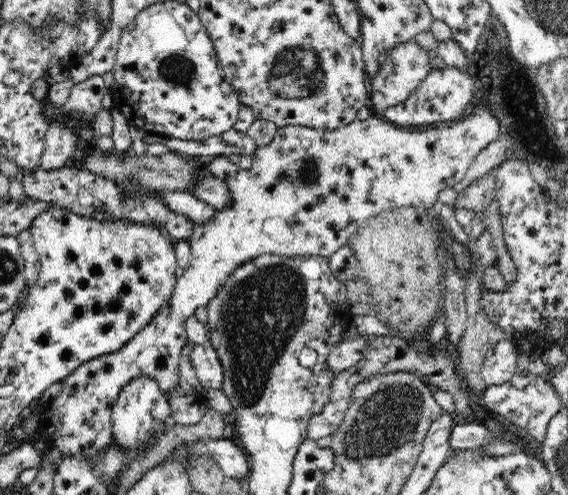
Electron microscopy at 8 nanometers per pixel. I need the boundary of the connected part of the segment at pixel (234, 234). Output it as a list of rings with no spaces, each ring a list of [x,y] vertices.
[[[475,107],[473,108],[472,113],[466,118],[459,120],[458,122],[451,123],[450,125],[438,125],[436,128],[425,127],[423,129],[413,129],[403,127],[398,127],[396,125],[387,122],[386,119],[381,119],[375,115],[370,115],[367,119],[355,119],[349,124],[340,126],[339,128],[333,130],[327,130],[326,128],[318,128],[306,125],[298,124],[286,124],[282,127],[278,127],[276,135],[271,139],[270,143],[266,145],[257,146],[253,151],[253,162],[251,166],[246,169],[237,167],[235,163],[230,162],[226,157],[218,156],[213,159],[209,159],[202,162],[202,166],[207,170],[209,175],[214,175],[221,180],[224,179],[230,190],[232,190],[232,200],[234,200],[234,205],[230,209],[224,211],[216,211],[217,217],[210,222],[205,222],[202,226],[195,225],[193,229],[193,235],[189,238],[188,242],[191,248],[190,260],[188,267],[183,269],[181,278],[177,279],[177,283],[172,291],[172,297],[163,303],[159,308],[156,314],[153,315],[153,318],[138,331],[137,334],[134,334],[129,342],[122,344],[122,347],[118,348],[118,351],[112,351],[108,355],[100,355],[83,365],[80,365],[75,371],[70,372],[70,375],[67,375],[64,378],[64,383],[62,383],[62,391],[60,395],[53,399],[43,410],[43,416],[39,419],[38,432],[40,432],[41,440],[46,443],[54,442],[56,447],[61,451],[62,455],[74,454],[80,455],[84,458],[98,453],[100,450],[103,450],[110,442],[114,441],[113,438],[113,425],[111,420],[111,413],[116,403],[118,392],[128,383],[134,376],[144,374],[154,378],[162,393],[166,393],[168,390],[174,390],[174,395],[170,397],[169,406],[171,409],[171,419],[172,422],[176,422],[182,425],[194,425],[198,423],[204,414],[207,412],[207,409],[204,408],[205,401],[201,400],[199,397],[189,396],[187,397],[183,393],[175,393],[175,387],[177,386],[179,380],[179,364],[181,352],[183,351],[184,345],[187,343],[187,335],[184,327],[187,317],[190,317],[197,307],[202,307],[210,303],[214,299],[214,295],[218,293],[218,289],[224,285],[227,275],[230,275],[231,271],[234,271],[236,267],[240,267],[242,263],[258,257],[258,255],[272,254],[278,256],[288,256],[288,257],[308,257],[308,256],[320,256],[324,258],[330,258],[336,251],[339,251],[342,247],[349,246],[350,240],[352,239],[353,234],[356,232],[356,228],[359,225],[363,225],[364,222],[369,217],[375,217],[385,210],[393,211],[404,206],[414,206],[416,208],[421,208],[422,210],[427,210],[430,207],[433,207],[439,199],[439,194],[442,190],[447,190],[452,187],[455,183],[458,183],[464,179],[467,169],[470,167],[470,164],[474,161],[474,158],[480,153],[481,149],[484,149],[491,141],[494,141],[500,136],[500,123],[496,121],[496,118],[493,115],[490,115],[484,107]]]

